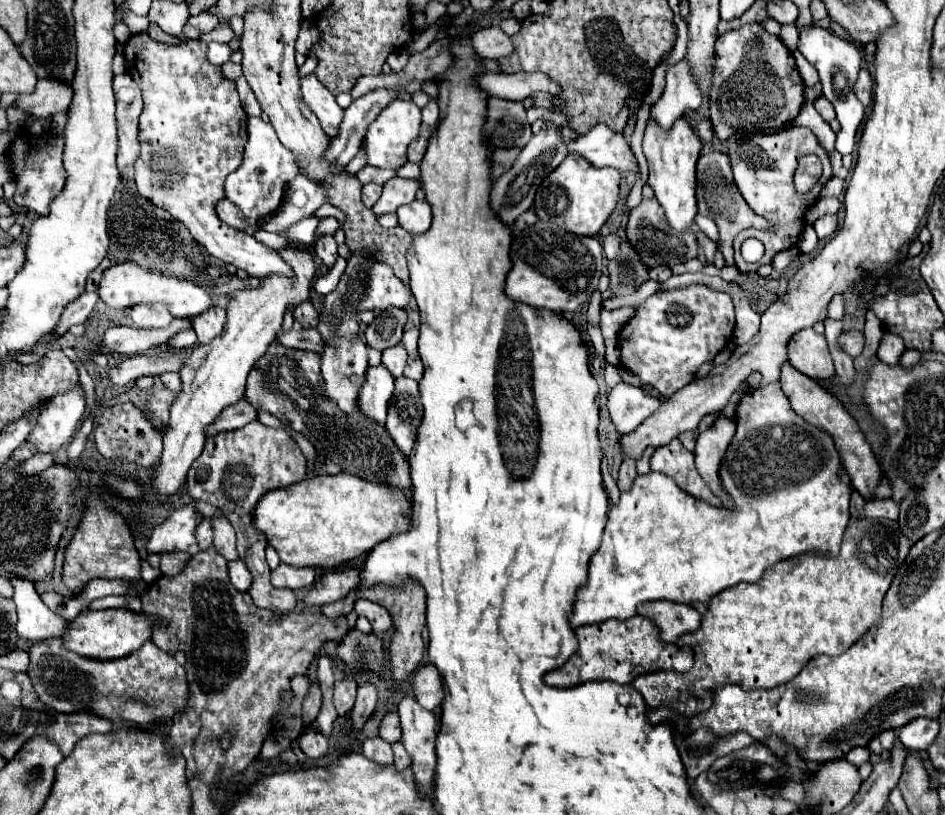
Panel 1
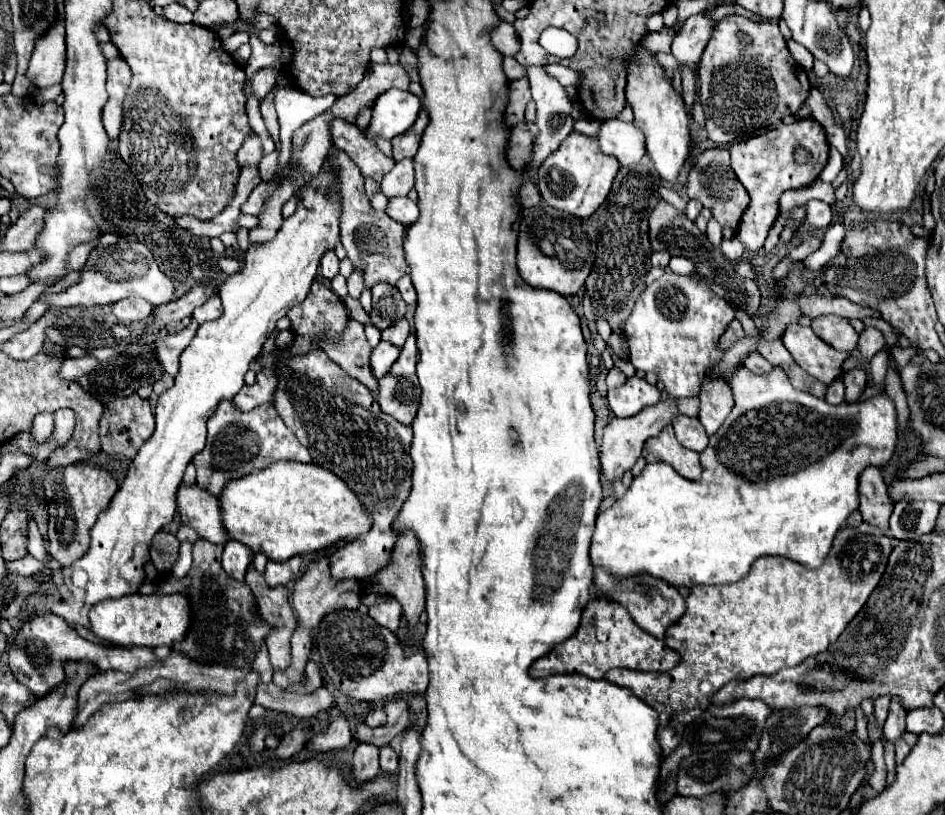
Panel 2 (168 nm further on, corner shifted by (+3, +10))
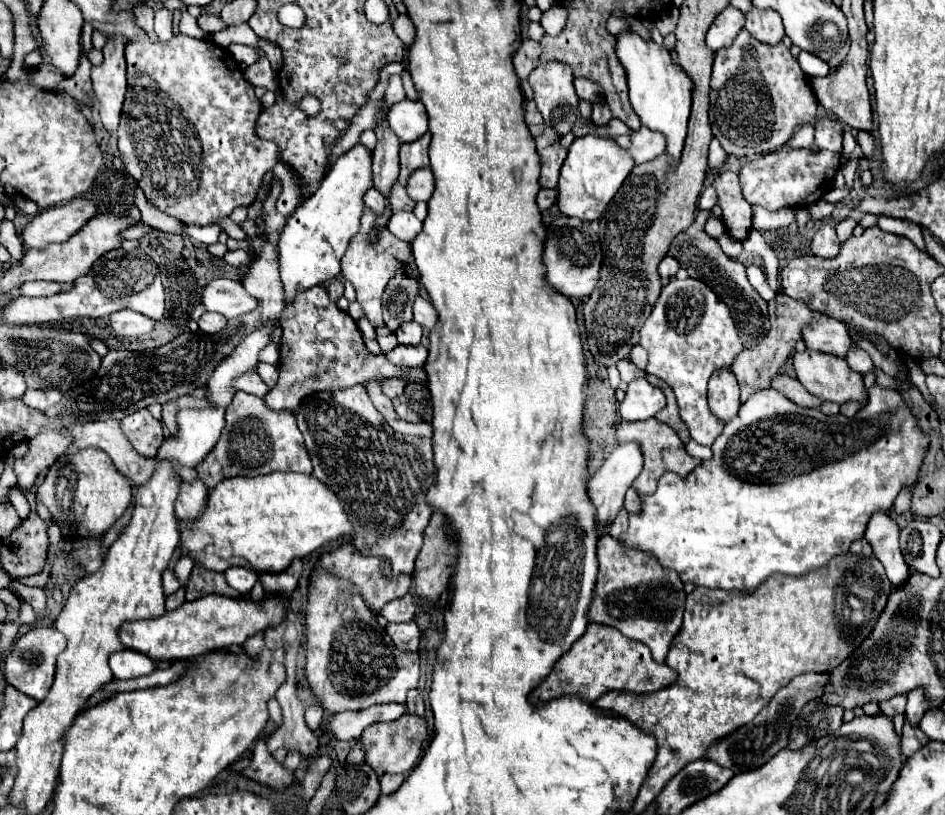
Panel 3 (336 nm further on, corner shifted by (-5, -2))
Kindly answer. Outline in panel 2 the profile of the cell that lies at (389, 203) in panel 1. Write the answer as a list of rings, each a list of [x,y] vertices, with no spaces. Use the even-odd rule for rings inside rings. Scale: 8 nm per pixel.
[[[401,160],[395,164],[395,168],[383,178],[381,190],[385,192],[387,198],[395,196],[407,196],[409,190],[413,188],[413,160]]]

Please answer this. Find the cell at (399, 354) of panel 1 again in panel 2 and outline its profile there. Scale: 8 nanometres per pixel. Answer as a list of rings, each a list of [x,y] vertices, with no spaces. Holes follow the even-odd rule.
[[[401,318],[399,322],[393,322],[393,324],[391,324],[387,330],[383,330],[381,334],[383,334],[383,340],[387,340],[387,342],[391,342],[391,344],[395,344],[395,346],[401,348],[401,346],[405,344],[409,332],[411,332],[411,324],[409,324],[405,318]]]

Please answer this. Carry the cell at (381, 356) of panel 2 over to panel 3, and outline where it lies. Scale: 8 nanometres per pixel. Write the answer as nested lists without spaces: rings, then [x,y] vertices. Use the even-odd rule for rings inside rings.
[[[397,346],[391,352],[385,354],[387,360],[399,368],[407,368],[407,366],[417,366],[421,368],[427,360],[427,348],[425,346]]]

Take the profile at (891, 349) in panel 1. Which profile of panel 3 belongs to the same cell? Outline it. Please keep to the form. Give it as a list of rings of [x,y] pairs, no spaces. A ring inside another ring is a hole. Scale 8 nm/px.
[[[851,346],[851,350],[849,350],[849,354],[847,354],[847,364],[853,368],[853,370],[857,370],[859,374],[867,374],[867,372],[871,372],[875,366],[873,366],[873,360],[871,360],[871,356],[865,352],[865,350],[859,350],[857,346]]]

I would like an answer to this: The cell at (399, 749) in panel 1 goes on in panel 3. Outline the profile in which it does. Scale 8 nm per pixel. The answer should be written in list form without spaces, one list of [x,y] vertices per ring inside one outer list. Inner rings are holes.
[[[383,774],[381,776],[381,790],[383,790],[383,794],[393,794],[403,784],[403,780],[405,780],[403,774]]]

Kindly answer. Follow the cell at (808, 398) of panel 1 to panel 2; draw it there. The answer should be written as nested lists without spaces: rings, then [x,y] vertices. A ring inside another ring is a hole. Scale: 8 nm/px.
[[[865,468],[865,472],[861,474],[859,498],[861,498],[859,512],[863,516],[863,522],[871,522],[873,526],[879,526],[883,534],[891,534],[889,516],[893,512],[893,502],[877,468]]]

